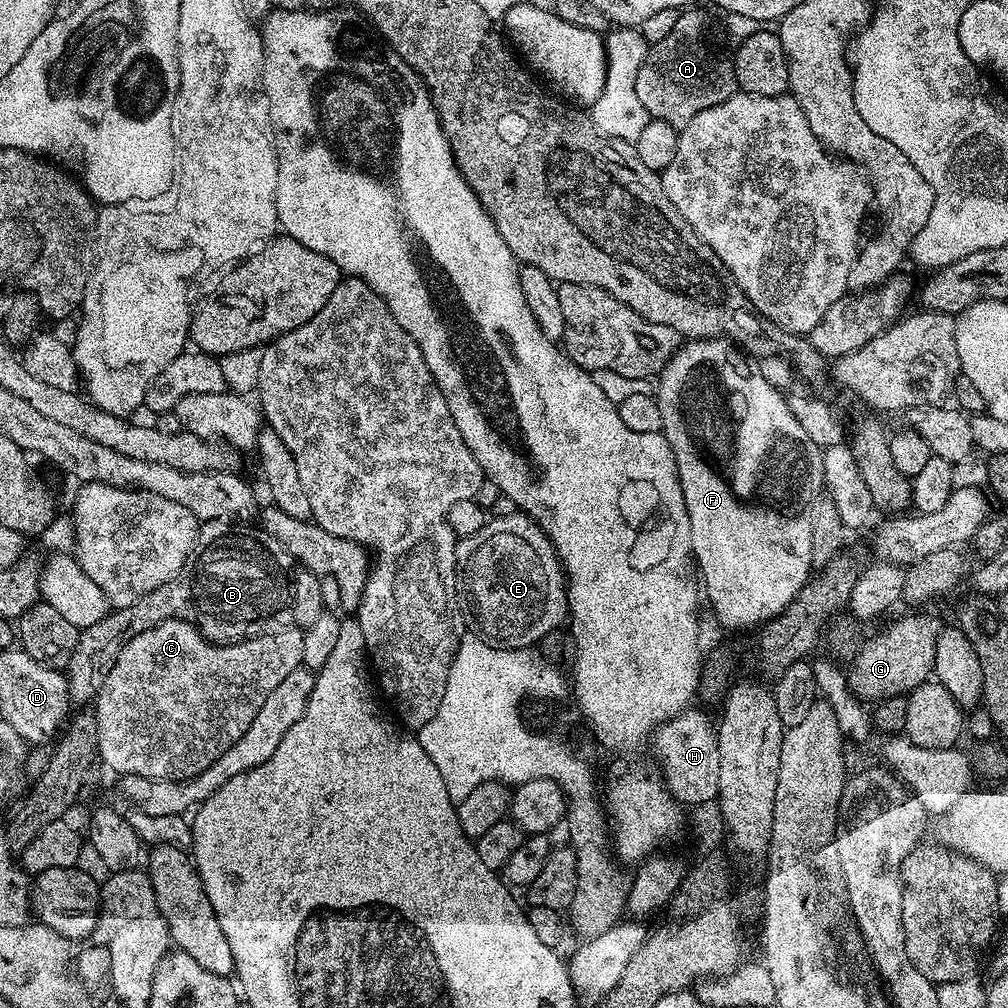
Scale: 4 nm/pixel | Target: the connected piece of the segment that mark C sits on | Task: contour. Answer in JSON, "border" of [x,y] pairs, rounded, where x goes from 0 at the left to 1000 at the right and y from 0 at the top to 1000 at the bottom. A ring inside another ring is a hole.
{"border":[[[183,613],[161,617],[120,641],[112,664],[93,693],[98,757],[122,770],[190,774],[248,724],[248,716],[256,712],[268,685],[276,685],[276,677],[301,659],[302,627],[293,621],[267,625],[237,639],[210,639],[193,618],[186,619]]]}

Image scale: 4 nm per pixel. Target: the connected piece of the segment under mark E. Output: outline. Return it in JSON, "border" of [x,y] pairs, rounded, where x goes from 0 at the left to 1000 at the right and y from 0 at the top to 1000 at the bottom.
{"border":[[[507,506],[501,512],[477,522],[465,532],[457,531],[452,538],[452,571],[460,582],[460,603],[469,619],[471,630],[491,639],[493,643],[528,643],[540,635],[556,618],[561,618],[563,606],[563,576],[560,562],[552,553],[552,543],[523,510]]]}

